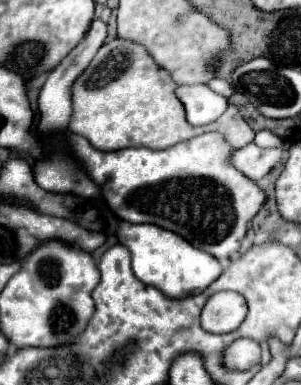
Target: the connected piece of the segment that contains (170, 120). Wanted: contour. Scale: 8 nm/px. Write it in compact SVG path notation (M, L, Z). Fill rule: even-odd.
M114 38L98 50L86 72L72 88L74 114L70 130L78 136L84 136L98 150L122 150L130 146L162 150L212 130L222 132L234 148L244 148L254 140L256 132L246 124L238 106L234 104L230 104L230 108L216 122L206 126L188 124L184 106L178 100L174 88L178 88L178 84L172 80L170 72L160 68L142 44Z

